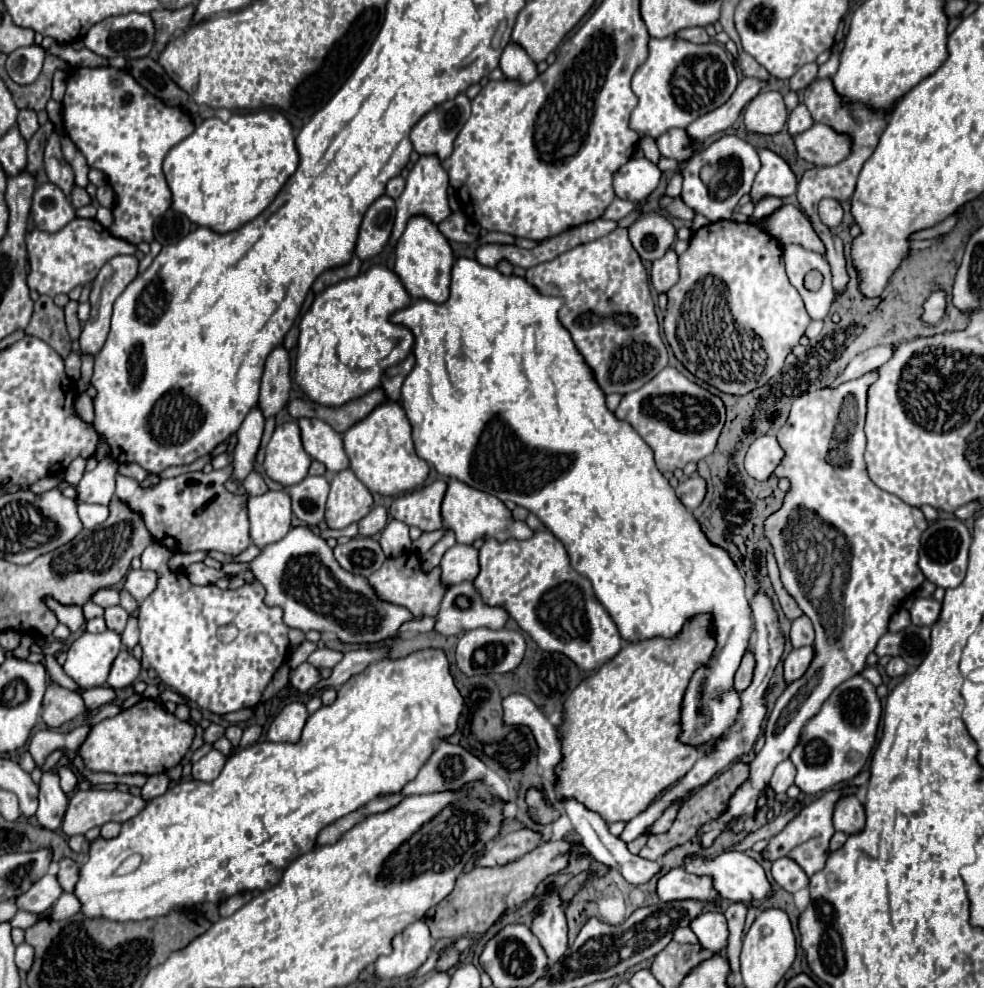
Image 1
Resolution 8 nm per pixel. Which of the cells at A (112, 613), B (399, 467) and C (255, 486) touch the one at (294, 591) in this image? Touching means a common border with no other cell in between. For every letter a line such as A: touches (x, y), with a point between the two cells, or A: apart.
A: apart
B: apart
C: apart

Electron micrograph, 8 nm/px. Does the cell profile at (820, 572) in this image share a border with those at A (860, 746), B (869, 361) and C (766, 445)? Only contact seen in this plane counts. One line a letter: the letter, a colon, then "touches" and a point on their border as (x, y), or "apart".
A: touches (819, 710)
B: touches (850, 380)
C: touches (782, 453)

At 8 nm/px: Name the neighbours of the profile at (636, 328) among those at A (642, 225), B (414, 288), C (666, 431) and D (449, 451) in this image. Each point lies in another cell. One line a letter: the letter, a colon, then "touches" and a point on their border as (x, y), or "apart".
A: touches (633, 245)
B: apart
C: touches (646, 382)
D: touches (568, 331)

